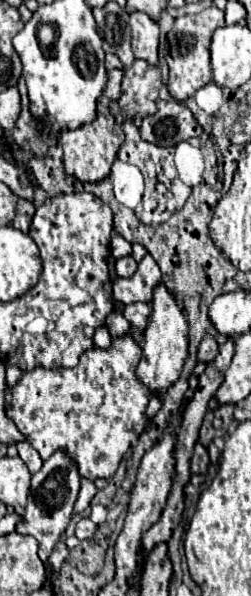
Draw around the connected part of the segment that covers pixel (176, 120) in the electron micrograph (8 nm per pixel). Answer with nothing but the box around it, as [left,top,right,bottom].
[140,101,202,147]

